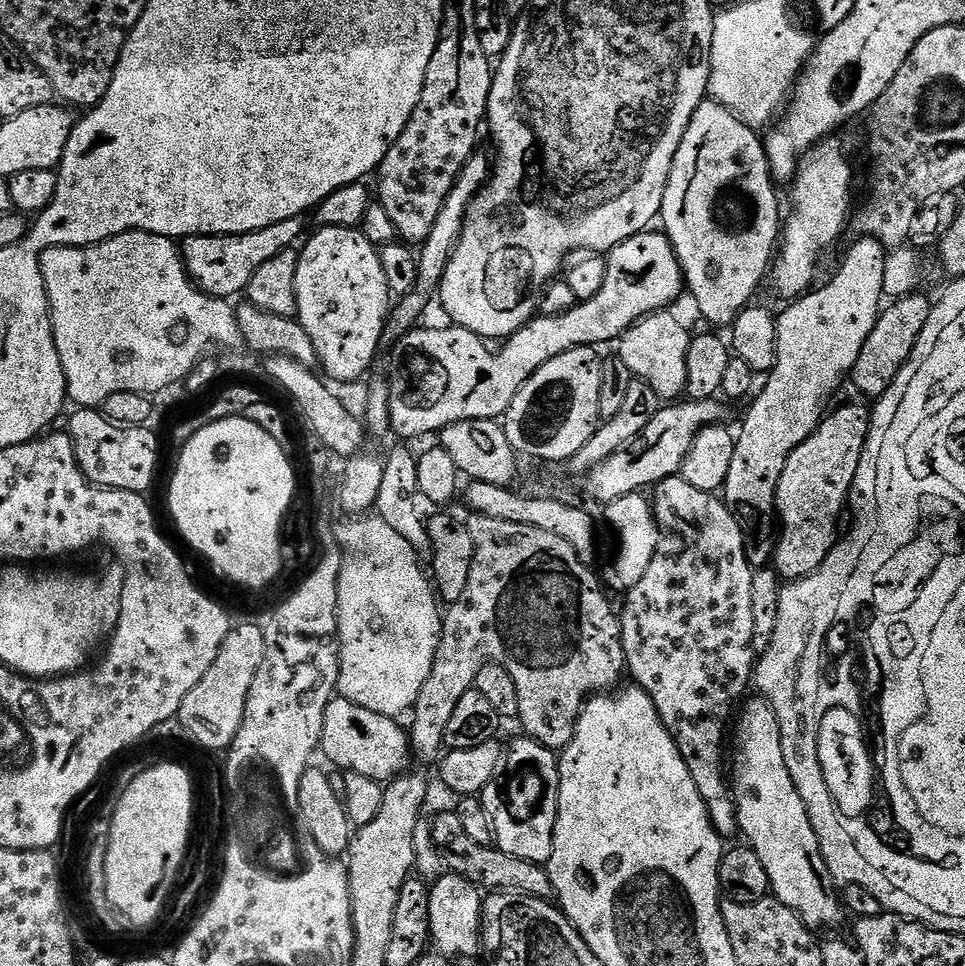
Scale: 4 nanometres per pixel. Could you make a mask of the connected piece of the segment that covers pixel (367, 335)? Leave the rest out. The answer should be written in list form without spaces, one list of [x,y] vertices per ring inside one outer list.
[[[320,228],[310,236],[303,241],[304,249],[298,252],[296,316],[306,334],[310,334],[319,367],[324,367],[323,375],[329,381],[341,380],[344,384],[351,380],[363,381],[369,375],[368,367],[376,352],[381,351],[380,339],[394,304],[394,297],[388,289],[386,270],[382,270],[380,253],[377,245],[365,238],[363,231],[354,228]]]

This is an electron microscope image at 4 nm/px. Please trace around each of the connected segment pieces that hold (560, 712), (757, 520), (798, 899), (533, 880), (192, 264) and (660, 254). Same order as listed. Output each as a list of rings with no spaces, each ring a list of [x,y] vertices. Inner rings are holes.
[[[475,514],[469,517],[466,523],[476,547],[470,578],[466,578],[466,590],[462,590],[462,598],[447,605],[443,613],[440,645],[434,666],[411,713],[410,743],[415,759],[435,761],[441,755],[446,725],[450,723],[450,714],[454,714],[454,706],[458,706],[458,698],[474,687],[478,670],[488,664],[504,665],[510,678],[514,678],[518,686],[518,724],[528,731],[525,733],[542,746],[562,750],[570,742],[580,712],[589,697],[615,689],[621,683],[620,675],[625,675],[617,609],[612,609],[611,602],[604,597],[590,569],[582,569],[580,584],[576,581],[572,564],[564,557],[573,555],[572,547],[558,538],[558,534],[550,534],[534,526],[522,526],[518,522],[502,522],[498,518]]]
[[[859,237],[857,241],[849,248],[838,272],[826,286],[805,293],[799,300],[787,305],[782,314],[779,313],[776,323],[778,358],[771,372],[767,373],[765,380],[768,381],[765,382],[764,389],[762,384],[754,399],[747,405],[749,408],[744,416],[744,425],[735,437],[734,458],[731,459],[730,470],[722,487],[722,499],[744,529],[748,543],[748,560],[756,570],[760,570],[760,567],[767,560],[769,563],[774,556],[777,542],[774,525],[778,520],[778,478],[782,478],[782,470],[786,470],[786,458],[790,458],[790,454],[794,454],[794,450],[798,450],[798,446],[802,446],[806,438],[816,433],[816,427],[833,403],[832,395],[851,377],[862,346],[869,338],[870,331],[877,325],[884,306],[888,250],[884,244],[872,237]]]
[[[755,699],[743,705],[744,713],[740,721],[739,716],[735,721],[736,780],[734,776],[730,787],[736,801],[739,835],[748,839],[747,847],[753,848],[762,866],[766,866],[775,899],[796,909],[801,920],[813,930],[836,928],[846,917],[846,909],[832,885],[832,875],[818,846],[818,834],[810,826],[806,802],[802,802],[802,794],[798,794],[798,786],[794,786],[794,778],[786,770],[778,718],[767,700]]]
[[[455,810],[438,813],[436,817],[431,818],[430,825],[433,846],[440,853],[449,873],[466,878],[471,884],[489,893],[519,892],[539,900],[548,900],[553,895],[552,883],[541,865],[522,862],[510,854],[502,854],[502,850],[495,846],[478,846],[478,842],[474,842],[474,838],[470,838],[470,834],[462,830],[462,822]]]
[[[304,216],[286,218],[286,222],[274,222],[262,230],[250,230],[246,234],[233,236],[185,236],[179,241],[180,257],[193,284],[207,296],[231,301],[232,296],[247,293],[250,278],[258,274],[258,269],[270,262],[277,254],[289,251],[296,239],[305,235]],[[304,232],[304,233],[303,233]],[[301,235],[301,236],[300,236]],[[300,236],[300,237],[299,237]]]
[[[645,230],[638,233],[634,238],[630,238],[626,242],[619,244],[617,248],[612,249],[606,256],[606,274],[602,282],[602,290],[598,290],[598,294],[594,294],[594,298],[589,300],[581,300],[575,304],[570,310],[566,310],[561,316],[541,316],[523,324],[515,334],[507,337],[502,346],[502,350],[497,355],[491,355],[483,346],[481,337],[476,336],[470,330],[465,328],[457,328],[455,326],[447,326],[448,328],[424,328],[425,326],[417,326],[411,332],[407,332],[399,344],[394,349],[396,355],[396,369],[390,375],[390,422],[392,423],[391,431],[397,432],[400,436],[428,436],[431,434],[439,434],[446,426],[450,426],[454,422],[462,422],[463,420],[495,420],[499,421],[507,412],[510,402],[514,402],[514,398],[518,394],[518,390],[522,390],[522,386],[536,373],[542,366],[546,366],[546,362],[550,362],[550,358],[558,358],[558,354],[566,354],[566,350],[574,350],[585,346],[601,346],[600,344],[608,344],[619,341],[624,333],[628,332],[640,321],[644,316],[650,316],[653,312],[662,312],[671,309],[672,303],[680,296],[680,291],[685,291],[684,269],[680,267],[680,260],[676,257],[676,251],[672,243],[668,241],[667,236],[660,230]]]

